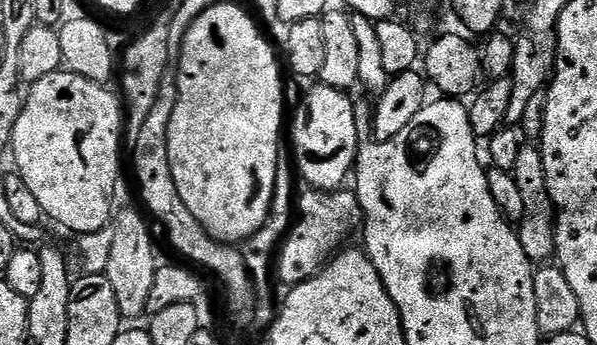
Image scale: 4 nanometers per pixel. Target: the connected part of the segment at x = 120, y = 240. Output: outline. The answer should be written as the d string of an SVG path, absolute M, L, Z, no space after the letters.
M129 208L119 212L111 224L113 229L111 259L107 261L104 276L111 282L111 290L115 290L115 302L119 302L122 317L129 321L136 316L146 315L147 298L151 294L151 286L155 286L159 259L157 260L156 254L153 253L153 236L145 225L146 217L140 211L132 212Z

